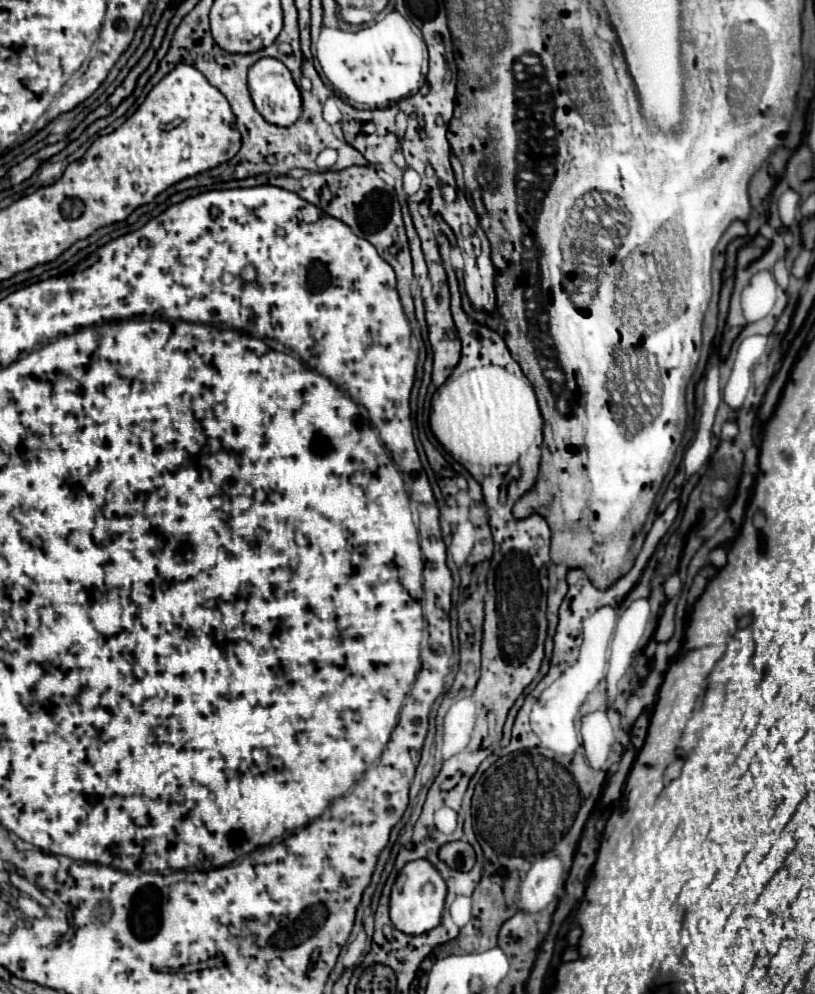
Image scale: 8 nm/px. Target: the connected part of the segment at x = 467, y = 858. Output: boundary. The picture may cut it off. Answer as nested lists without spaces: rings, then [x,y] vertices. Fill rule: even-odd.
[[[457,840],[457,842],[447,842],[439,848],[439,858],[453,870],[471,870],[475,864],[475,852],[469,842]]]

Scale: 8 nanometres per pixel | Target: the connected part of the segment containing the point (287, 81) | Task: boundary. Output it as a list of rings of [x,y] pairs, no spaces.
[[[261,58],[249,70],[249,92],[259,114],[275,126],[291,126],[301,116],[301,92],[295,86],[287,66],[275,58]]]

